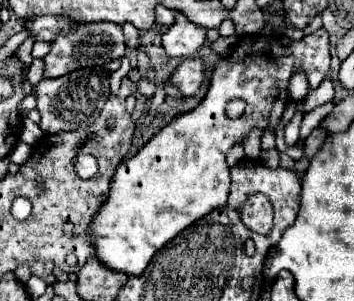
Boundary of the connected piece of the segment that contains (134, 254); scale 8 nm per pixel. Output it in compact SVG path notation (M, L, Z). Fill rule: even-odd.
M324 27L302 41L292 41L290 47L284 47L280 37L238 39L236 49L220 59L202 103L194 111L176 117L134 157L116 167L108 197L88 227L90 243L96 251L94 257L116 273L138 277L144 273L154 253L180 231L208 215L212 209L226 207L230 195L230 167L226 163L226 153L254 127L276 131L282 111L290 103L288 81L298 69L306 73L310 89L316 89L328 67L330 45ZM232 99L246 101L246 111L238 119L226 117L226 105Z

